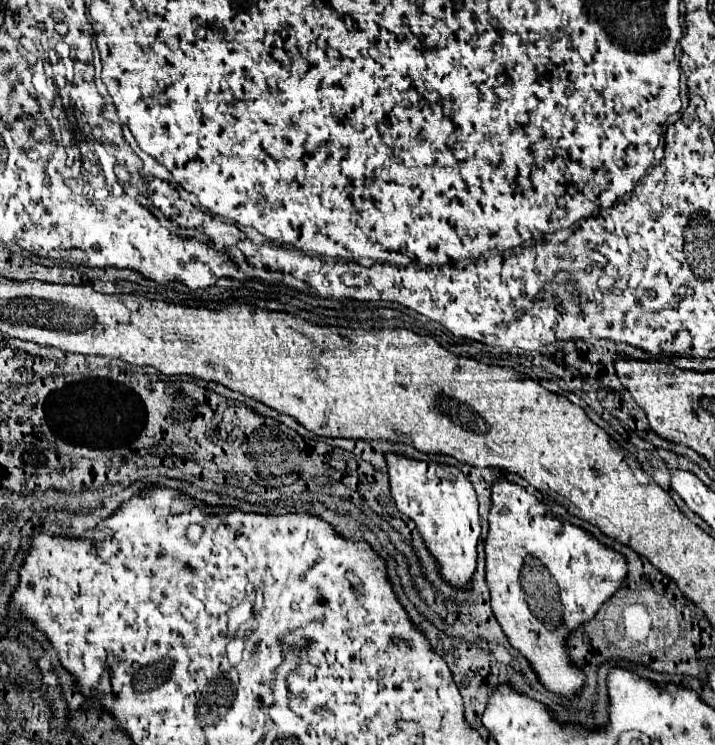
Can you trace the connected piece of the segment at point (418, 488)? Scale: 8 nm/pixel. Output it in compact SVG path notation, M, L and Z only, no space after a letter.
M386 454L392 498L402 514L406 514L418 528L430 556L438 564L440 576L458 588L470 590L470 580L478 562L478 500L468 478L454 466L420 462L404 456Z

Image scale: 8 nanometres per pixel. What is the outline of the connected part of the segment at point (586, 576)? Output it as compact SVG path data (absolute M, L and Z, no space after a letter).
M498 480L492 486L492 508L488 516L490 532L486 538L486 582L492 594L492 612L512 648L528 660L538 682L546 690L560 696L578 696L586 684L586 676L572 662L566 642L582 624L590 622L600 604L620 588L628 572L626 558L600 544L586 530L560 522L550 514L532 518L534 504L538 504L538 500L518 484Z

